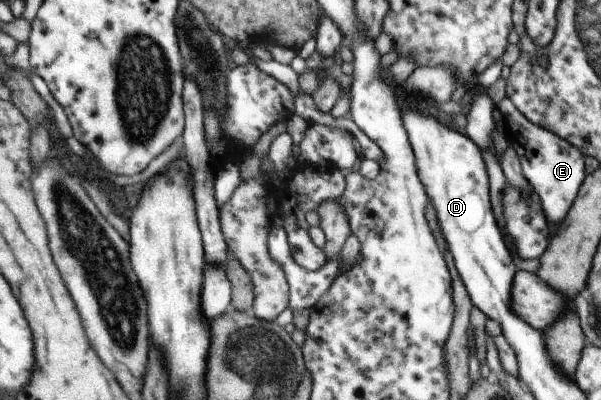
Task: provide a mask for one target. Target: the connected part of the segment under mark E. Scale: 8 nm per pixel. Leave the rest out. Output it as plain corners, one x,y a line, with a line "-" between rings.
503,97
495,104
492,110
492,116
495,123
495,130
503,134
508,146
512,147
519,158
522,176
528,181
532,190
539,196
540,204
543,207
544,216
547,218
548,225
551,228
559,224
568,212
572,201
577,195
578,189
584,180
584,165
583,156
577,148
568,144
566,140
556,136
550,130
542,128
541,126
532,124
525,116
522,116
516,107
510,102
508,97

